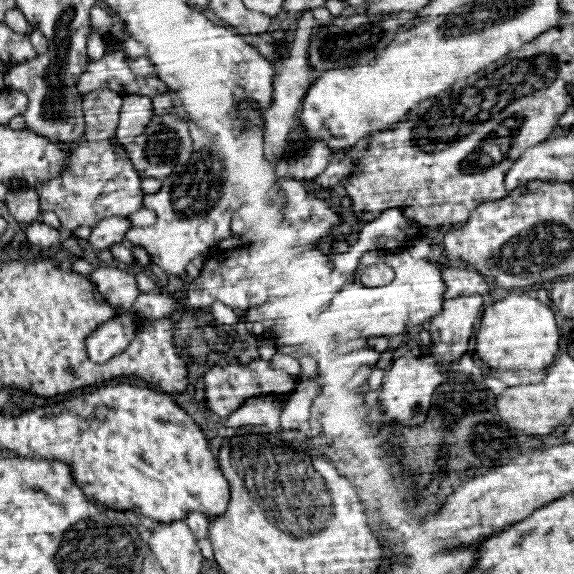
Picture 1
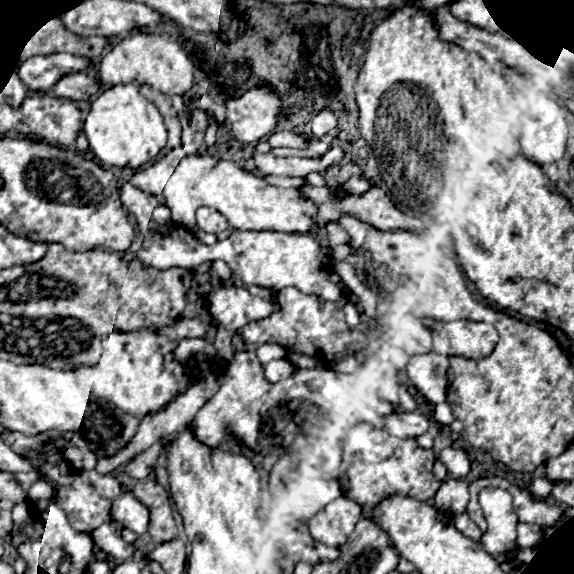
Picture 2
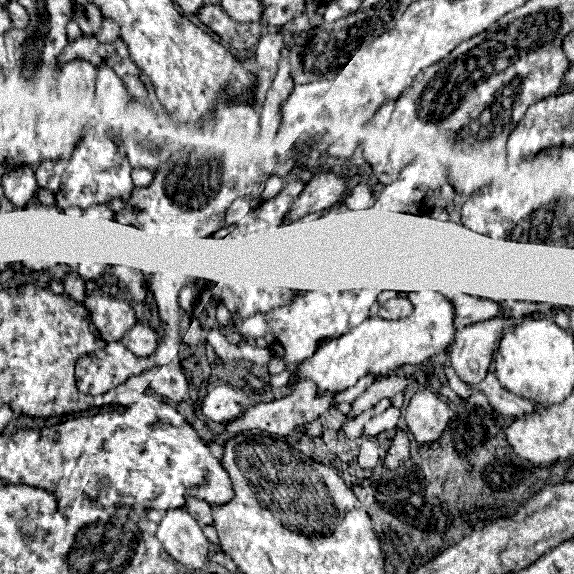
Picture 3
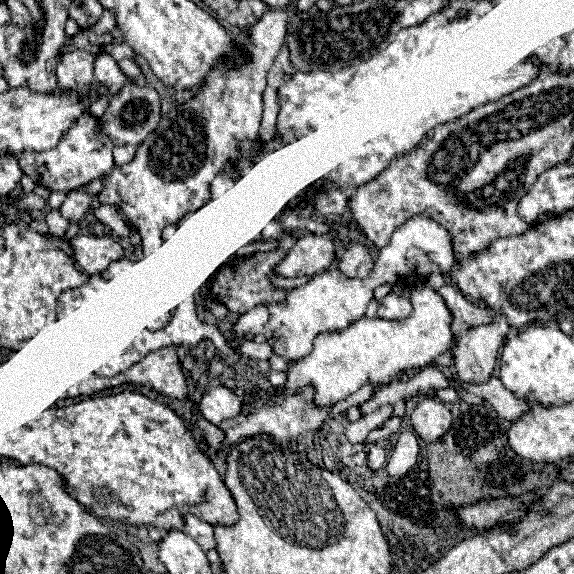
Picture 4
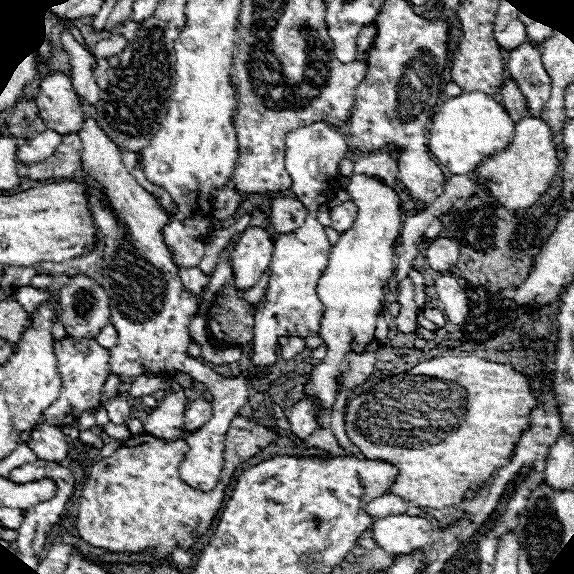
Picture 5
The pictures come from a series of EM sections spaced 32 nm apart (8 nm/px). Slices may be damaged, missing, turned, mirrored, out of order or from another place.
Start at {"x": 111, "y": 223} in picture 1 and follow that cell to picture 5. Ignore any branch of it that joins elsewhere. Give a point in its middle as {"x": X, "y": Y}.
{"x": 119, "y": 411}

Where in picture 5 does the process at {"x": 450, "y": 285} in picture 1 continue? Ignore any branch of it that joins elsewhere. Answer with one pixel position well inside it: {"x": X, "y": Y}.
{"x": 385, "y": 166}

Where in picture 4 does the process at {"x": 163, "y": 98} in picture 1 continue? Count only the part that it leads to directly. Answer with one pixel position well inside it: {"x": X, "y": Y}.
{"x": 129, "y": 69}

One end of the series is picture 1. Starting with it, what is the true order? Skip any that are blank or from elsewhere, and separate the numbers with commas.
1, 2, 3, 4, 5

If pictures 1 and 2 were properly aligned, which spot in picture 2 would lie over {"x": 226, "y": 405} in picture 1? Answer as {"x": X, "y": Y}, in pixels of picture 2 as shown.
{"x": 406, "y": 236}

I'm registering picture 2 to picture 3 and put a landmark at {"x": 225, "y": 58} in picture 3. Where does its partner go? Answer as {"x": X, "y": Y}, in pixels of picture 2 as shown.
{"x": 180, "y": 487}

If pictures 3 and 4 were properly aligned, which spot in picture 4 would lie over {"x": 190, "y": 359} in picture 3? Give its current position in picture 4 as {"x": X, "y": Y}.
{"x": 191, "y": 356}

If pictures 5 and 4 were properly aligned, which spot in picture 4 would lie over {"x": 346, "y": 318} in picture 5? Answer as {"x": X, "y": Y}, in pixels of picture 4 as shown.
{"x": 316, "y": 377}

